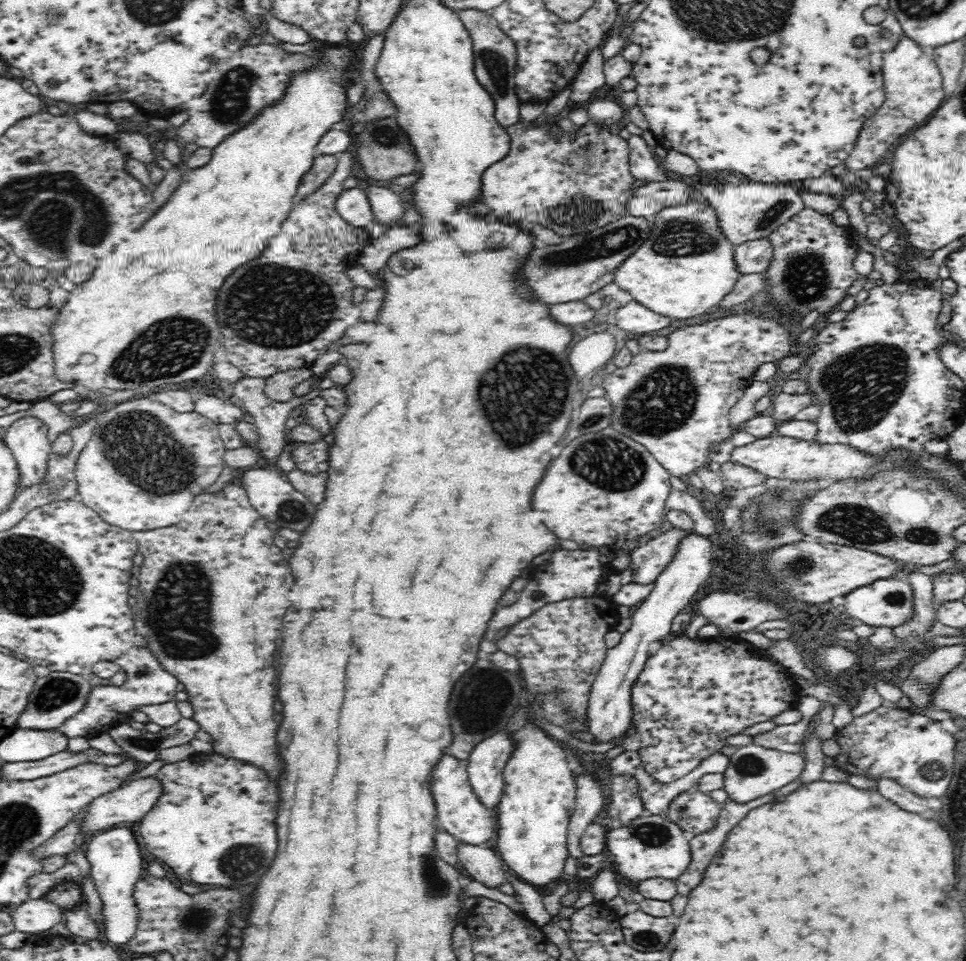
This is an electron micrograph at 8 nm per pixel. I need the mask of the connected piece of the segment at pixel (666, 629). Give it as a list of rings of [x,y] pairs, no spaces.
[[[687,533],[676,546],[676,552],[668,566],[658,575],[652,584],[652,590],[646,598],[636,606],[631,616],[630,628],[622,633],[617,646],[609,648],[600,670],[594,678],[589,696],[588,714],[590,734],[596,736],[597,742],[610,742],[622,737],[631,730],[633,724],[632,685],[642,672],[646,661],[650,658],[650,645],[653,642],[663,643],[671,639],[672,620],[680,614],[694,594],[700,590],[700,584],[708,580],[712,570],[712,541],[708,536]]]

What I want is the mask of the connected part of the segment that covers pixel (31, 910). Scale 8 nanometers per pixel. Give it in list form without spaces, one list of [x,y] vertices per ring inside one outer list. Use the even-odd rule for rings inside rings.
[[[28,899],[22,905],[18,905],[12,913],[12,919],[20,932],[25,932],[29,936],[43,934],[58,921],[63,920],[63,910],[50,902],[45,902],[44,899]]]

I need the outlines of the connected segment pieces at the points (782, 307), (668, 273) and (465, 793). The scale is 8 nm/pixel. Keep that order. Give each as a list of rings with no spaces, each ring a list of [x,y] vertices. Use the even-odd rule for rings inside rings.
[[[804,206],[798,214],[790,216],[784,224],[780,224],[768,238],[768,243],[772,245],[772,260],[768,268],[762,272],[766,279],[764,291],[769,296],[769,304],[777,308],[781,315],[801,320],[813,310],[824,316],[837,310],[840,302],[847,296],[848,288],[858,280],[854,260],[860,249],[853,236],[854,231],[850,225],[838,226],[830,214],[822,214],[807,206]]]
[[[694,199],[683,205],[669,206],[653,217],[653,233],[650,238],[617,268],[613,281],[620,288],[626,289],[634,301],[652,312],[672,320],[694,318],[716,306],[741,277],[734,263],[733,247],[718,229],[718,219],[710,205],[705,206]]]
[[[444,753],[431,772],[430,792],[437,808],[436,822],[444,826],[458,842],[481,845],[495,836],[498,827],[496,812],[488,811],[472,790],[467,773],[467,761]]]

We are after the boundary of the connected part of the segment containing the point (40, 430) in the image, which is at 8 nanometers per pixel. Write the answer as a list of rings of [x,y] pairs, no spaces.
[[[24,415],[7,429],[5,444],[12,451],[19,468],[19,488],[42,482],[50,456],[48,426],[35,416]]]

